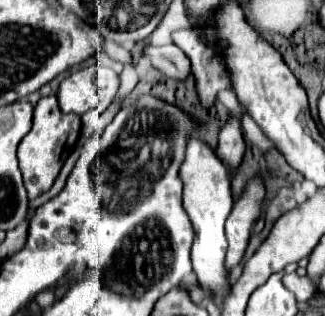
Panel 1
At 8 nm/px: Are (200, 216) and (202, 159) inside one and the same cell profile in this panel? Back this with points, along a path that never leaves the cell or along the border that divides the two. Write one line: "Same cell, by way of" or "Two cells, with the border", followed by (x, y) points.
Same cell, by way of (201, 188)

